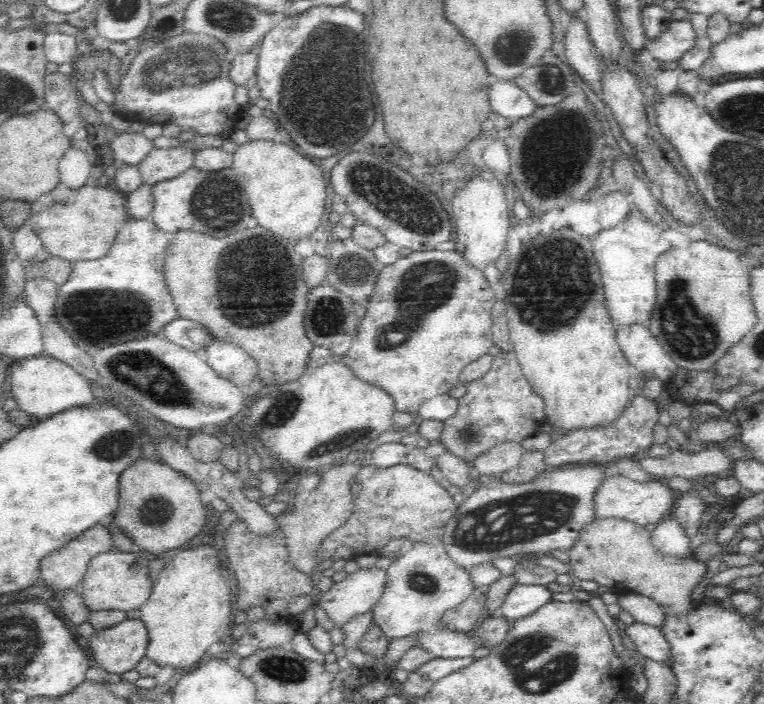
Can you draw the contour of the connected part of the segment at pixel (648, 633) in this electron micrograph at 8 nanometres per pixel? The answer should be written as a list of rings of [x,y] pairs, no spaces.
[[[635,621],[625,628],[623,634],[628,634],[636,642],[640,655],[650,658],[653,662],[671,663],[674,659],[672,641],[668,640],[661,628]]]

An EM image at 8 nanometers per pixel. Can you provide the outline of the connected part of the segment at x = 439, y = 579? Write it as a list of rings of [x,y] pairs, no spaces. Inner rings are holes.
[[[418,544],[403,549],[402,556],[394,561],[388,568],[389,582],[386,586],[380,602],[377,602],[372,608],[376,622],[384,634],[389,639],[407,640],[410,639],[412,646],[416,648],[424,648],[430,655],[436,659],[444,658],[466,658],[471,657],[474,653],[477,643],[473,635],[466,632],[460,632],[458,629],[451,629],[448,625],[442,624],[444,613],[453,606],[460,604],[466,600],[474,591],[470,572],[463,568],[456,567],[446,553],[442,551],[442,546],[430,546],[426,544]]]

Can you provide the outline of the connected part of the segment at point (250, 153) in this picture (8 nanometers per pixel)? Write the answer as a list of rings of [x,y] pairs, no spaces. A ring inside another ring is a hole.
[[[247,138],[238,145],[238,149],[233,153],[231,169],[236,174],[237,184],[242,189],[242,193],[250,198],[254,216],[258,218],[258,222],[264,228],[268,228],[276,234],[284,234],[288,238],[298,236],[298,242],[304,244],[304,239],[311,236],[312,230],[316,226],[321,226],[320,219],[324,206],[326,206],[327,189],[330,186],[322,176],[322,168],[316,166],[314,162],[310,162],[304,154],[300,154],[300,150],[296,146],[292,146],[290,142]]]

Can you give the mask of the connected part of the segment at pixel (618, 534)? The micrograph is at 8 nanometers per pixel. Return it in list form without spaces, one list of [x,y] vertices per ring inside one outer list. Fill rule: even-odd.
[[[600,519],[598,524],[589,529],[581,542],[568,553],[570,557],[570,572],[580,580],[596,581],[600,585],[609,587],[618,596],[630,593],[650,596],[660,603],[669,618],[682,618],[690,616],[694,606],[690,604],[691,595],[708,578],[710,568],[707,563],[696,561],[693,558],[662,557],[654,552],[650,545],[650,532],[646,528],[621,519]]]

